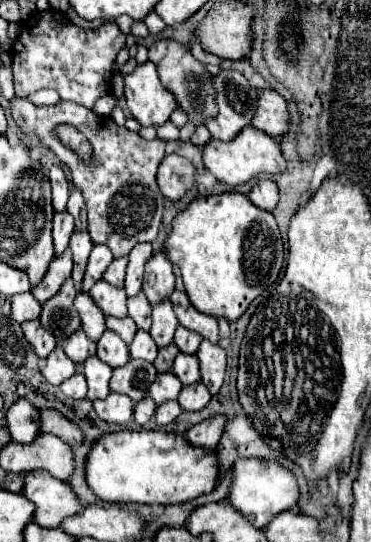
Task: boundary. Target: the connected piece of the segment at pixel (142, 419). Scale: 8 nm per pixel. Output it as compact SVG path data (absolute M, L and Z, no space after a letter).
M146 396L146 398L142 398L136 404L136 408L134 408L134 420L142 426L142 424L146 424L154 416L154 412L156 412L156 404L154 404L154 400L150 396Z

